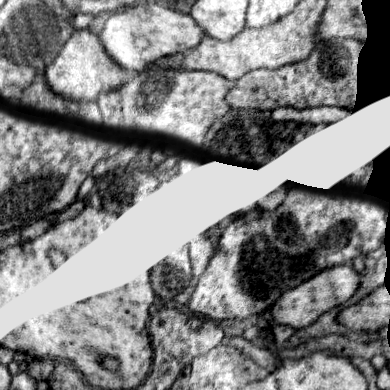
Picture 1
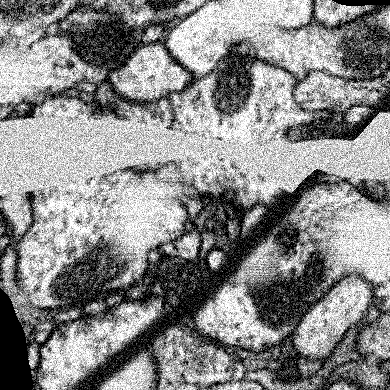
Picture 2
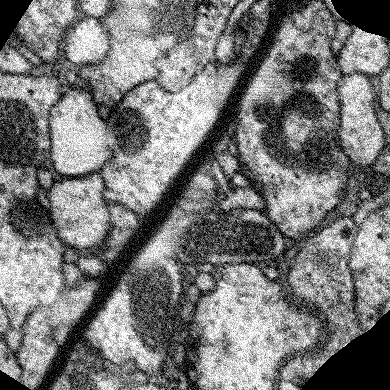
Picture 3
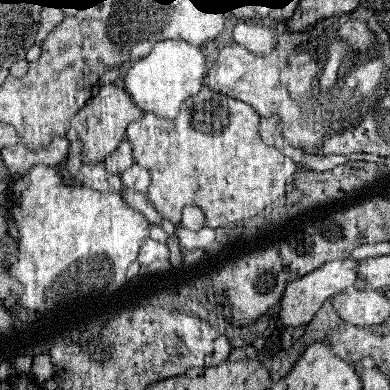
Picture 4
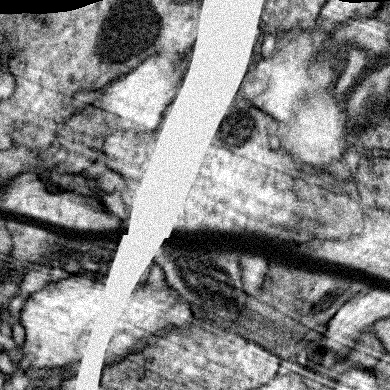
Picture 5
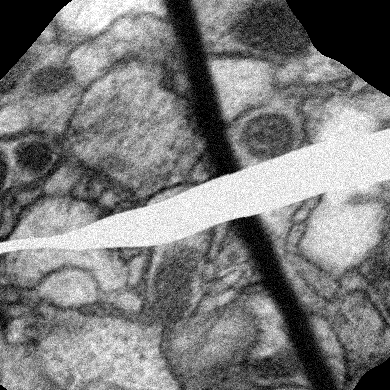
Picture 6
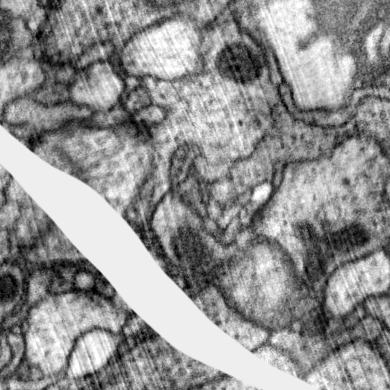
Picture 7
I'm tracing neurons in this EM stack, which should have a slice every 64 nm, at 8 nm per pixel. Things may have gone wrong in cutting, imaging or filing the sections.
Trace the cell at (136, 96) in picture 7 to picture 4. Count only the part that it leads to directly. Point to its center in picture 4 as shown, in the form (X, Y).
(121, 160)

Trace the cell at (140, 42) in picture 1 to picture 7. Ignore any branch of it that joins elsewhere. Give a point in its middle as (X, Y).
(166, 52)

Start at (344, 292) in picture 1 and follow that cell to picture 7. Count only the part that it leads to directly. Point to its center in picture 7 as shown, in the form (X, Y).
(372, 275)

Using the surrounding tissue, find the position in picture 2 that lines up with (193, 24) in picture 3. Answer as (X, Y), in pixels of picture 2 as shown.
(361, 85)

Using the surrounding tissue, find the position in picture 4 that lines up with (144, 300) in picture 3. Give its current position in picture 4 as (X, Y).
(76, 279)

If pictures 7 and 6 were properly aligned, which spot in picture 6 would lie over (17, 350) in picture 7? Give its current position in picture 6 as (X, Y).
(3, 228)

